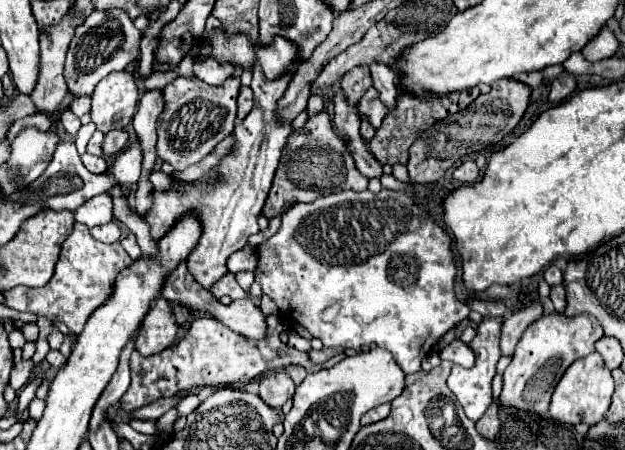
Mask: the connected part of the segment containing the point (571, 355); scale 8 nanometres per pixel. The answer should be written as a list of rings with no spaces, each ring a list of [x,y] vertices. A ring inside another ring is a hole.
[[[549,313],[545,317],[539,317],[535,323],[529,325],[521,341],[517,343],[515,355],[503,373],[503,391],[497,403],[501,407],[527,411],[527,413],[537,413],[537,415],[547,413],[549,399],[555,385],[559,383],[559,377],[573,361],[587,357],[591,351],[595,351],[595,341],[601,337],[603,329],[599,321],[587,313],[581,313],[573,319],[567,319],[565,315],[559,313]]]

